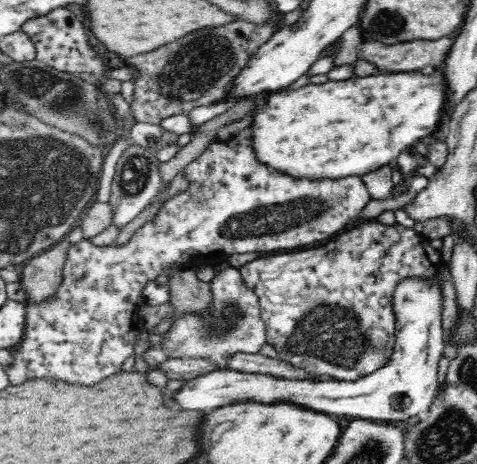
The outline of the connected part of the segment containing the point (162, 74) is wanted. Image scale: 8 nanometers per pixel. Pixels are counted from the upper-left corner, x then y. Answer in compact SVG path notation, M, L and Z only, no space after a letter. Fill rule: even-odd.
M232 21L206 27L146 54L129 57L126 65L134 70L134 93L127 102L136 123L159 124L171 116L188 116L194 108L221 102L226 88L248 60L275 33L274 22L258 26Z

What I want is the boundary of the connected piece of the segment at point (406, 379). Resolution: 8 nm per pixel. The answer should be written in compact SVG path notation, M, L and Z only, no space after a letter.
M408 278L402 280L396 290L394 290L394 311L396 311L396 326L394 334L394 348L390 360L386 366L379 368L368 376L360 380L346 382L338 380L320 380L320 382L310 382L309 380L280 380L271 376L261 374L246 374L236 370L210 371L196 378L184 381L182 388L172 396L172 400L180 406L180 410L202 410L210 412L214 408L232 404L236 400L262 400L262 402L272 402L272 400L292 400L292 402L308 407L326 414L332 414L338 419L343 416L358 416L359 419L388 422L389 420L405 420L408 417L419 415L429 411L429 406L433 403L433 398L439 389L438 364L444 352L443 330L441 327L441 302L440 287L437 279L434 282L420 280L419 278Z

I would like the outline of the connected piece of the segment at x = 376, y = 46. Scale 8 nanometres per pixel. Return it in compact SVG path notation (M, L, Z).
M444 36L440 40L414 40L408 44L366 41L363 42L363 52L365 60L374 62L376 66L386 70L410 72L424 70L428 66L434 70L441 70L456 40L454 36Z

